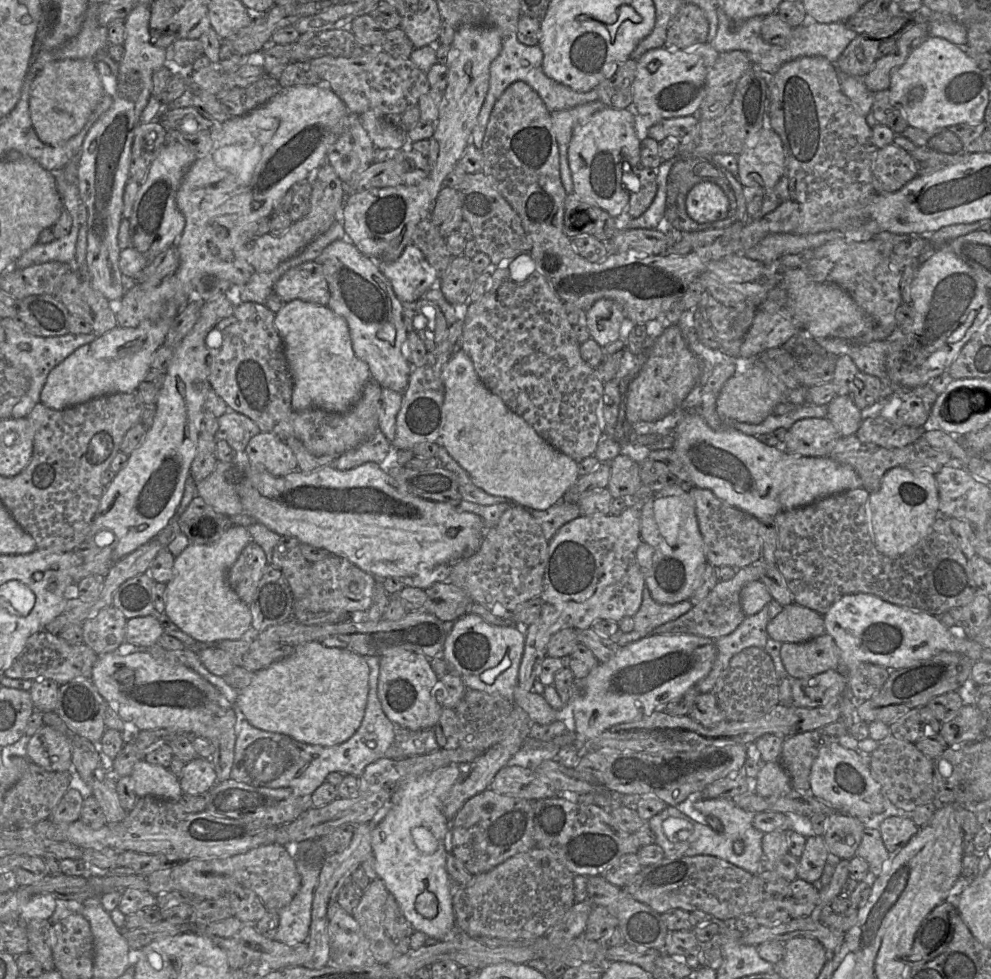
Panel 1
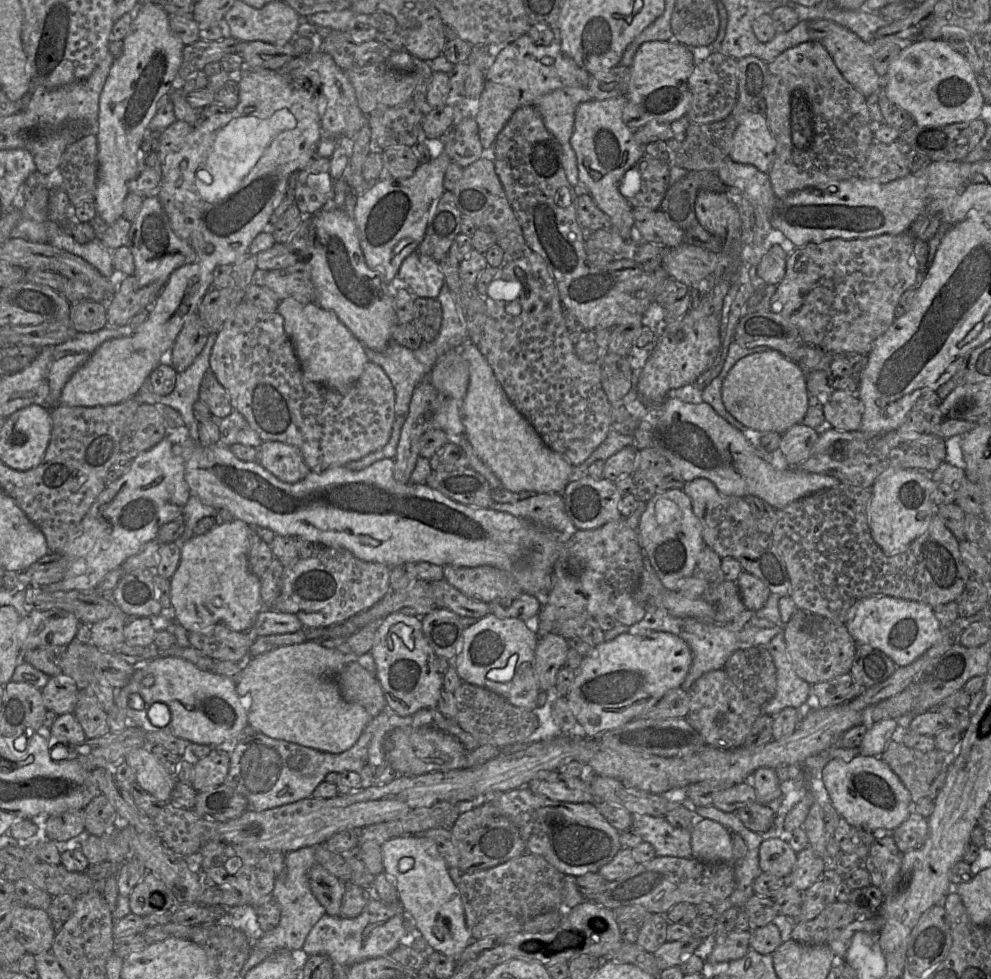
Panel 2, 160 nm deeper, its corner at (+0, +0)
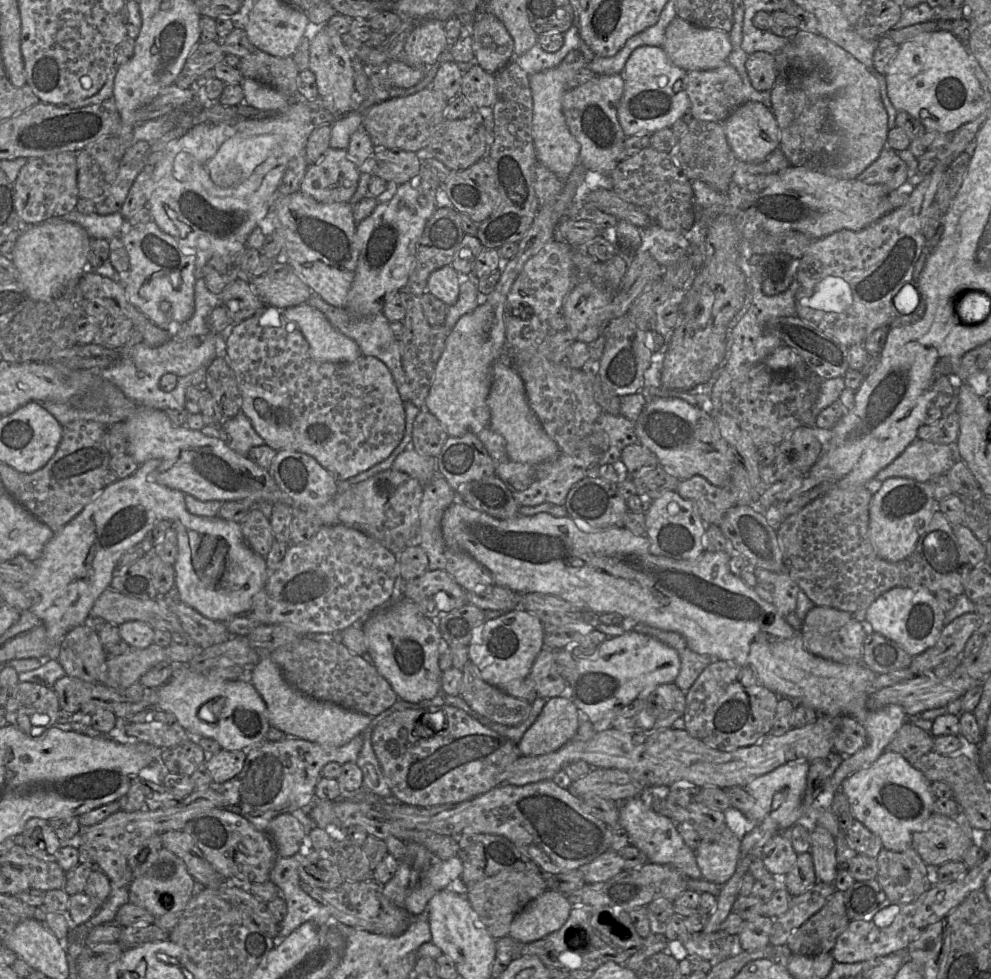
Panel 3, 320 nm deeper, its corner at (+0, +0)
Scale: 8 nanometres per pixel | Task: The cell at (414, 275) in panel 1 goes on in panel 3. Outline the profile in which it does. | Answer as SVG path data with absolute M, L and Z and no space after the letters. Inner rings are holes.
M447 265L429 275L426 291L451 306L457 302L460 284L461 275L451 265Z

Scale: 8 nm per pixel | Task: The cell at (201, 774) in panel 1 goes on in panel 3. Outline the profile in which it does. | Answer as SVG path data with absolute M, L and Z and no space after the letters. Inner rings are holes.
M221 749L218 753L207 757L205 765L212 776L213 786L223 784L237 776L243 768L246 755L247 750Z

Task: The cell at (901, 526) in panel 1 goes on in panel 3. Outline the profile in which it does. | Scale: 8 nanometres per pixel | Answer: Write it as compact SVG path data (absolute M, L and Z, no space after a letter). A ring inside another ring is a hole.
M901 477L884 480L869 504L869 539L878 556L889 562L898 562L909 556L929 524L936 505L927 482Z

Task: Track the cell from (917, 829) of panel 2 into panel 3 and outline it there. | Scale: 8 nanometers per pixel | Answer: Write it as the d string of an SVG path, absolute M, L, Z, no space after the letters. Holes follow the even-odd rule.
M931 814L922 830L913 835L912 845L922 861L931 869L949 861L962 861L965 850L972 846L971 830L961 816Z

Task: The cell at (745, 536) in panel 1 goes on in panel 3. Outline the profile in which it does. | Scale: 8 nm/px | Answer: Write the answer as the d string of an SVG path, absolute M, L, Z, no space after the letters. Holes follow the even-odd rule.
M700 475L680 480L676 492L694 503L706 525L719 525L725 512L737 505L737 498L727 488L715 486Z

